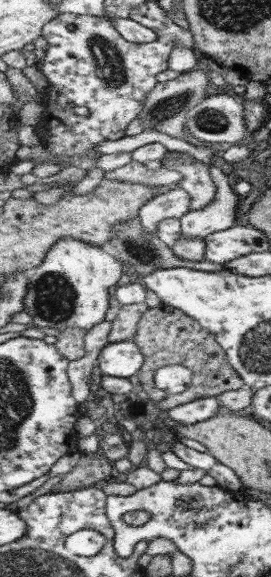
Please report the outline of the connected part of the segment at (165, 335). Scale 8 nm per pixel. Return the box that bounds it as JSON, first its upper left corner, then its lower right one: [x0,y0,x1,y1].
[133,303,247,411]

